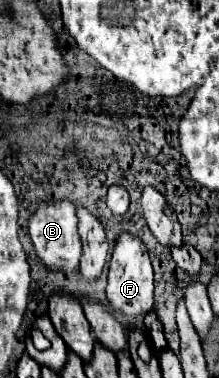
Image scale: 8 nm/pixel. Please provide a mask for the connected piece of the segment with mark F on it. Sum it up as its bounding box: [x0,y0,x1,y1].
[107,234,153,318]

